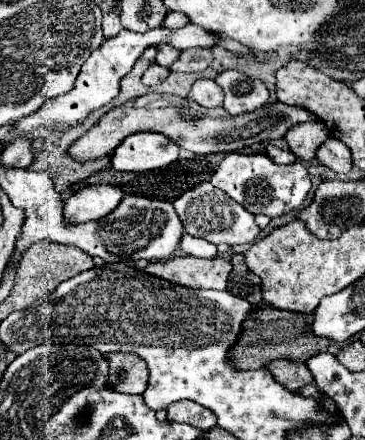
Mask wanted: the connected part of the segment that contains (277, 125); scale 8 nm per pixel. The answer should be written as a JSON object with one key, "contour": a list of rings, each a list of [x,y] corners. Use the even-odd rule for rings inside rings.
{"contour":[[[148,93],[136,99],[130,99],[128,103],[110,109],[106,115],[102,115],[96,125],[86,131],[78,141],[74,141],[68,147],[68,157],[72,161],[96,161],[100,157],[110,155],[118,143],[124,141],[124,137],[138,133],[138,131],[156,131],[172,139],[178,147],[188,149],[196,155],[208,155],[208,153],[230,153],[238,151],[246,145],[260,143],[260,141],[274,141],[284,137],[284,133],[300,123],[300,121],[316,121],[318,117],[306,113],[304,109],[284,105],[284,103],[272,103],[264,105],[262,109],[256,109],[254,113],[244,113],[232,117],[224,107],[202,107],[190,99],[178,97],[178,95],[158,95]]]}

